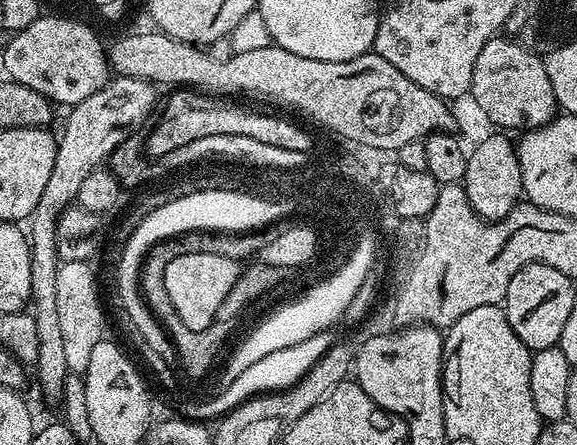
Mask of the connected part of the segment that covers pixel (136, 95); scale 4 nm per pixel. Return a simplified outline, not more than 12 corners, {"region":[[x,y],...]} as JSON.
{"region":[[114,76],[68,110],[27,222],[37,381],[70,372],[56,287],[57,224],[83,179],[138,132],[152,81]]}

